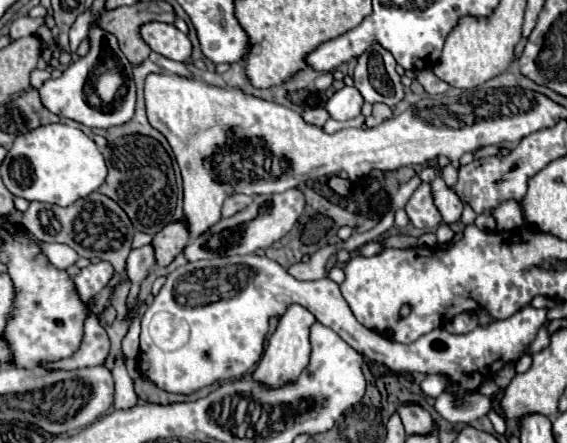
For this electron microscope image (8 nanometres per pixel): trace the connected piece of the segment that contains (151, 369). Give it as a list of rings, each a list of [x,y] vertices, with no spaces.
[[[257,254],[197,260],[173,270],[153,304],[147,306],[141,320],[139,368],[153,384],[177,394],[191,394],[219,380],[235,380],[257,364],[269,330],[269,318],[281,316],[289,304],[305,306],[317,322],[335,330],[365,358],[383,362],[393,372],[449,376],[453,382],[449,390],[457,396],[477,390],[501,366],[521,358],[521,350],[535,340],[548,313],[546,308],[525,306],[507,320],[493,320],[463,336],[435,328],[417,342],[399,344],[359,324],[341,296],[339,286],[329,278],[299,282],[281,264]]]

